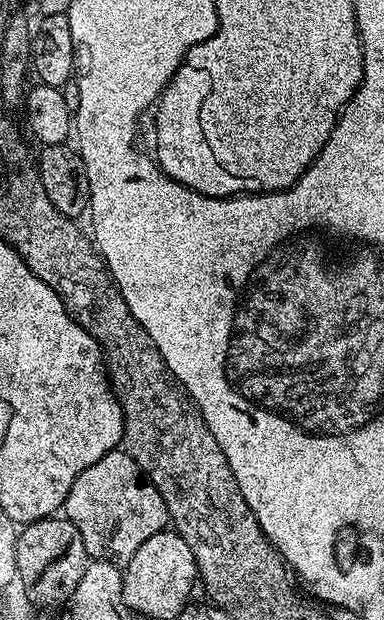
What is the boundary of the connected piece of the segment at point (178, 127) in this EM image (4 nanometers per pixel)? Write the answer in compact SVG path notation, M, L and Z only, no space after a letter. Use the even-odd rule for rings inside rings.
M182 59L176 73L169 79L163 93L163 101L160 102L161 163L165 163L165 167L169 167L173 175L177 175L177 179L185 179L185 183L193 183L193 187L201 187L201 191L213 191L213 197L225 195L225 191L241 191L247 195L249 179L241 179L233 175L233 171L225 169L215 157L213 149L205 145L201 133L201 119L193 119L193 115L201 115L197 107L201 107L205 99L189 99L189 95L193 95L193 87L181 87L181 83L189 83L189 79L181 79L185 71L193 71L193 67L189 67L188 62ZM181 95L185 95L185 99L181 99Z

